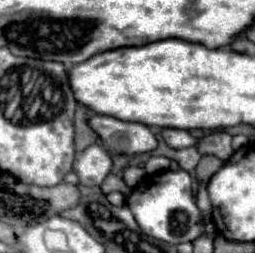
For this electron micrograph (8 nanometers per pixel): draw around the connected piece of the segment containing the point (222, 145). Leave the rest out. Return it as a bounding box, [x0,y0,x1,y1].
[196,133,234,161]

